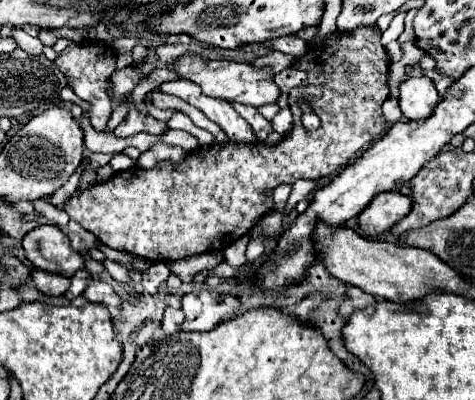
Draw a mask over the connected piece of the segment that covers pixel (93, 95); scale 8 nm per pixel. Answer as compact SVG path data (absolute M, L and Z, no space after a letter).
M69 43L63 53L55 59L55 65L67 75L69 87L75 95L91 105L89 123L95 131L107 133L107 122L111 117L111 93L109 93L109 77L115 71L115 51L105 43Z

